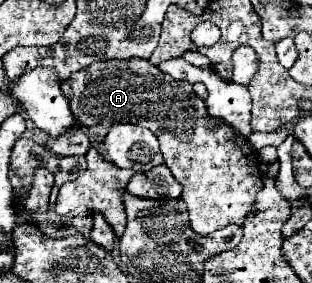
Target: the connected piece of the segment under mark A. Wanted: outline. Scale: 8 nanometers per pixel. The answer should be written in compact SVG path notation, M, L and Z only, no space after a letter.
M129 58L129 60L99 60L99 62L87 66L87 68L83 68L83 70L79 70L79 72L73 72L67 80L61 83L61 91L69 98L71 112L73 112L73 116L75 116L75 120L77 120L81 126L93 128L93 134L97 134L97 136L101 136L101 138L105 138L107 132L109 132L109 128L111 128L113 124L117 124L117 122L139 124L139 126L143 126L143 128L149 128L149 130L157 136L159 146L161 146L161 154L163 154L163 158L165 158L165 166L171 170L171 174L175 176L175 180L183 186L183 196L181 196L181 200L187 204L191 228L193 228L199 236L209 236L211 232L221 230L221 228L225 228L227 224L243 226L245 218L257 210L257 208L253 206L253 204L255 204L255 196L257 196L257 192L263 188L263 180L261 180L261 172L259 172L261 160L259 160L257 150L251 146L251 142L249 142L247 138L239 136L229 124L219 124L217 128L209 130L209 128L207 128L207 106L205 106L205 102L193 92L193 86L191 86L189 82L185 82L185 80L175 80L175 78L171 78L169 74L163 74L157 66L153 66L149 60L143 60L143 58Z

